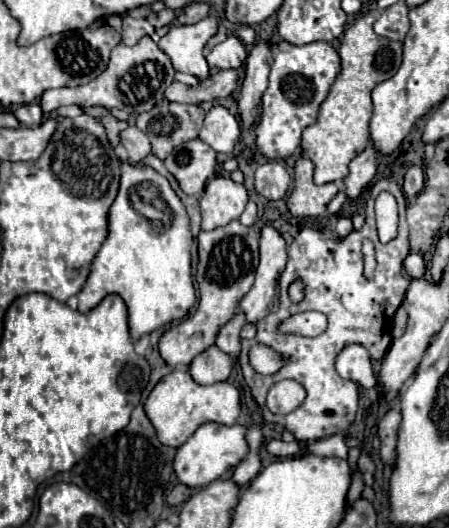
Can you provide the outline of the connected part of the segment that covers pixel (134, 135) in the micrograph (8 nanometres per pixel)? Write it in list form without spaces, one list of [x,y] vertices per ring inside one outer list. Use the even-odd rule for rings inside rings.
[[[129,125],[127,129],[123,129],[119,133],[121,137],[121,145],[125,147],[129,161],[139,163],[147,153],[151,153],[151,143],[147,139],[147,135],[143,131],[139,131],[135,125]]]

